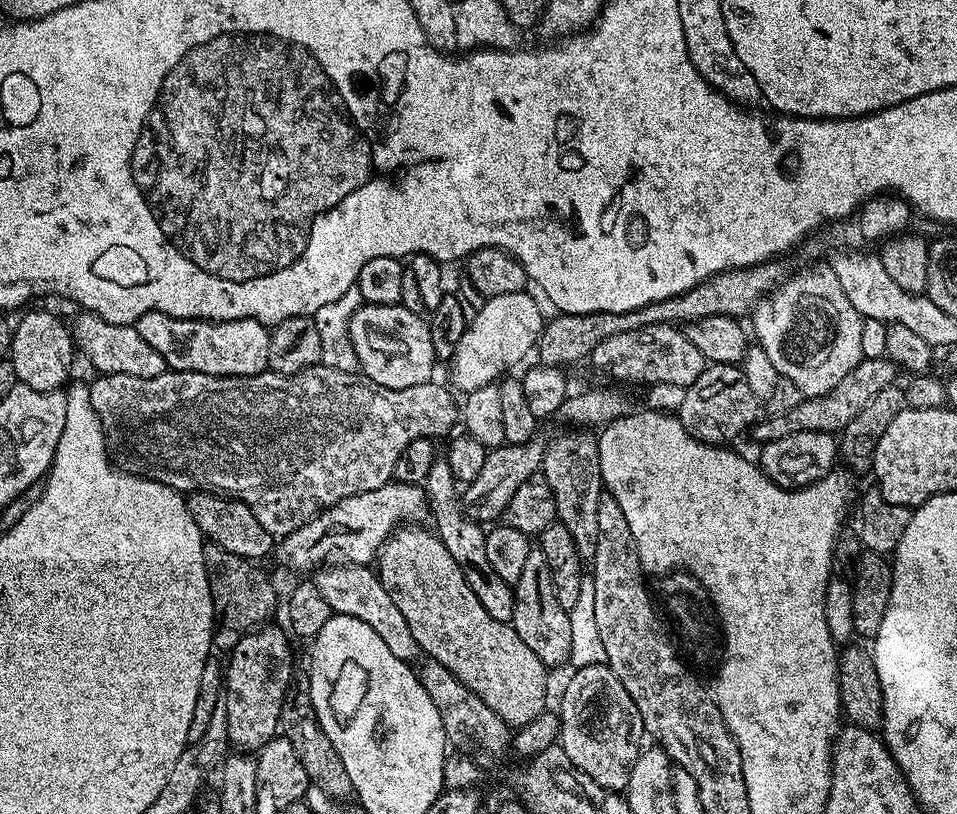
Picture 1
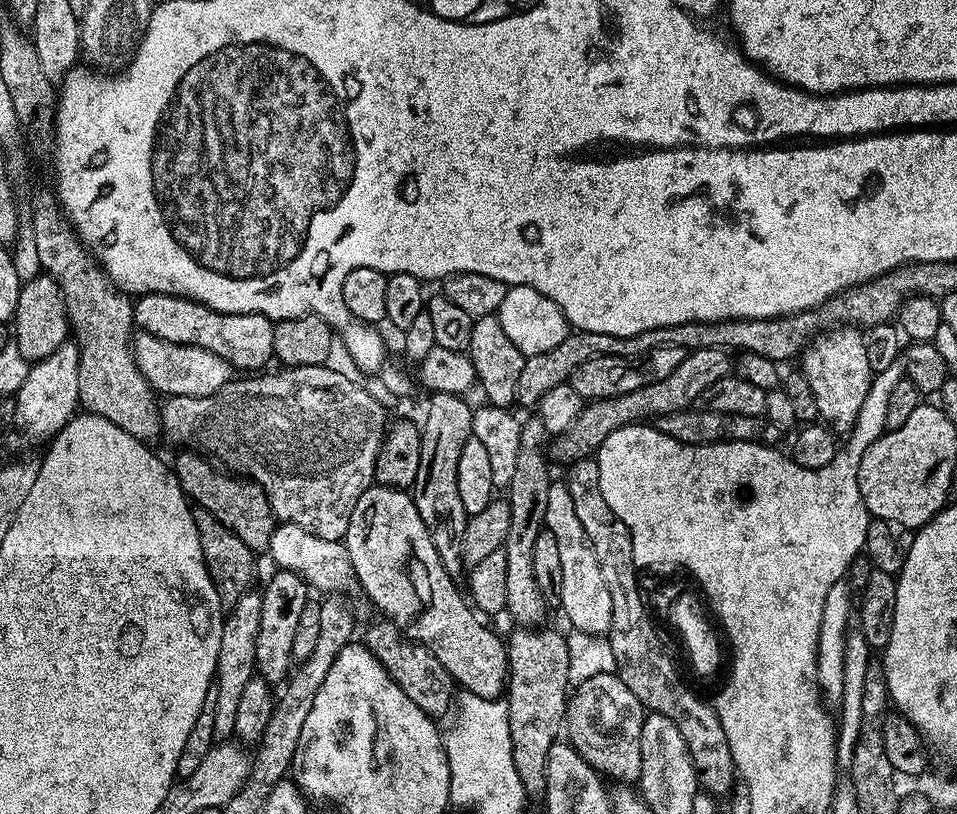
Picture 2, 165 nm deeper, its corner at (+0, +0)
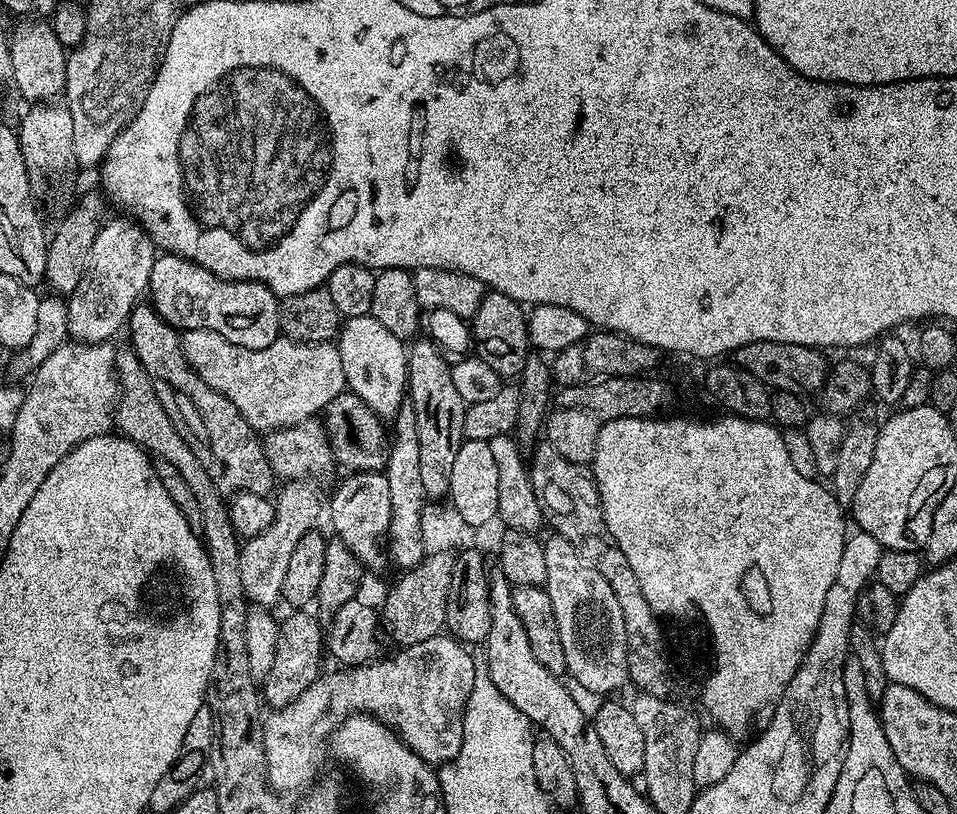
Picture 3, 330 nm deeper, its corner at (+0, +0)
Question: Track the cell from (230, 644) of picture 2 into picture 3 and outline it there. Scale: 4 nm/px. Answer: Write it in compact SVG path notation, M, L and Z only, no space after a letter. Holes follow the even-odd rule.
M288 482L280 493L274 496L276 513L272 521L257 536L249 536L243 541L240 550L240 569L242 570L242 590L249 601L257 608L271 609L271 604L281 603L286 582L286 570L290 554L298 546L302 534L313 531L316 519L320 516L320 500L300 482Z

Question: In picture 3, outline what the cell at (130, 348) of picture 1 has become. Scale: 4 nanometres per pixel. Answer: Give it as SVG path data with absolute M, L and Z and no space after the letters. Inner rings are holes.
M190 330L181 335L180 349L198 378L202 378L206 386L218 390L218 394L230 398L230 402L238 406L242 418L246 418L249 426L260 434L274 432L278 428L293 428L295 424L323 413L328 403L346 391L340 349L332 342L303 344L297 340L281 338L270 342L270 346L262 350L246 350L246 346L234 346L234 342L222 338L222 334L214 334L214 330Z

